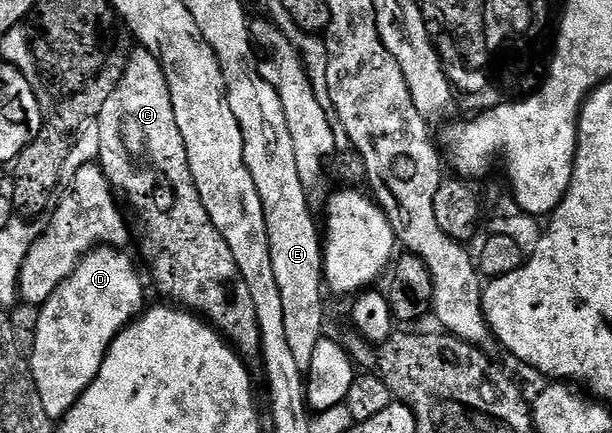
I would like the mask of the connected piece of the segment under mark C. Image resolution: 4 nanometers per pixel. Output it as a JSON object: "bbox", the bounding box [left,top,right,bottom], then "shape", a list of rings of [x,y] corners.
{"bbox":[96,50,262,357],"shape":[[[138,50],[134,57],[131,55],[127,59],[124,74],[120,78],[112,98],[108,98],[108,102],[104,102],[104,106],[98,115],[96,126],[100,130],[100,150],[96,153],[96,158],[102,171],[110,180],[111,188],[121,193],[123,197],[126,195],[130,199],[131,206],[138,211],[139,218],[146,223],[146,248],[150,251],[150,268],[154,271],[155,286],[167,296],[163,296],[167,301],[193,312],[213,324],[243,357],[257,357],[262,351],[262,335],[260,334],[260,326],[256,316],[256,305],[252,302],[252,290],[248,290],[248,282],[244,282],[240,266],[236,264],[236,258],[232,258],[232,250],[228,250],[228,242],[224,242],[220,230],[216,230],[212,218],[208,218],[208,210],[204,210],[204,202],[200,198],[192,178],[192,170],[188,162],[188,150],[184,146],[184,134],[180,134],[180,126],[176,126],[176,110],[172,110],[172,94],[166,85],[166,75],[162,69],[161,62],[151,52]]]}

